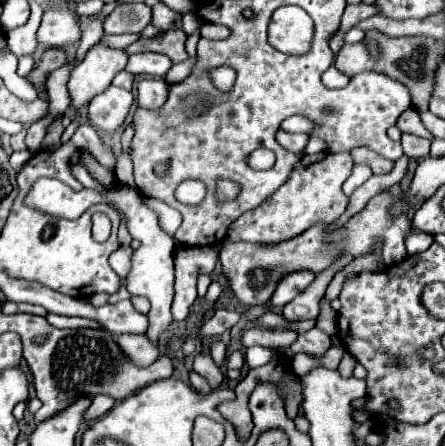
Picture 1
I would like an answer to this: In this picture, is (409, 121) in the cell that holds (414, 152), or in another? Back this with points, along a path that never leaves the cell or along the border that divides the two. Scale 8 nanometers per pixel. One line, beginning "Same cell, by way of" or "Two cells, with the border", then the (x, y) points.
Two cells, with the border (402, 133), (411, 133), (420, 137), (432, 139)

